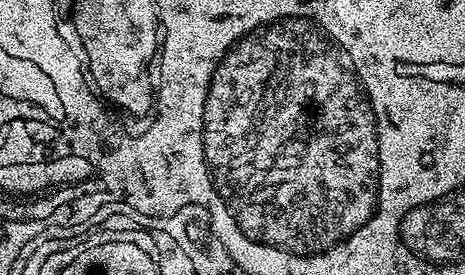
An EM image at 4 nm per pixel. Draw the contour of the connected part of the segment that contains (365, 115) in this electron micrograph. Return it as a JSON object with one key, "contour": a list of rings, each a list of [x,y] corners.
{"contour":[[[280,18],[240,38],[229,49],[215,68],[209,85],[209,95],[203,108],[203,144],[205,163],[209,165],[209,175],[213,177],[213,198],[221,202],[221,210],[225,210],[225,214],[229,214],[229,222],[237,226],[237,234],[241,234],[245,242],[253,242],[253,246],[265,246],[265,250],[277,250],[277,254],[289,254],[289,258],[309,258],[330,250],[363,228],[377,209],[377,181],[381,171],[377,155],[377,117],[373,115],[369,97],[361,89],[351,60],[326,31],[313,25],[308,18]]]}

